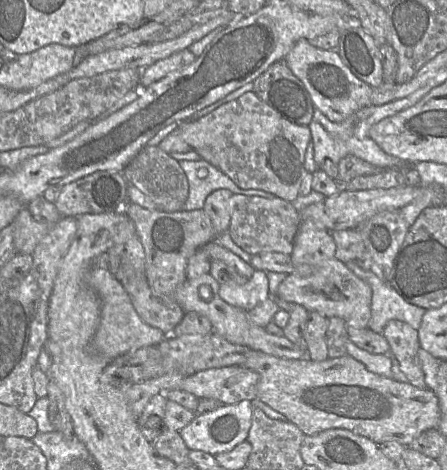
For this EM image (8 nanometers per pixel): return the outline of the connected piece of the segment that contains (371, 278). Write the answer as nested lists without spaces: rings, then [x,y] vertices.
[[[348,261],[345,265],[371,288],[371,318],[368,328],[382,334],[390,320],[405,322],[416,330],[419,328],[426,309],[406,302],[388,282],[381,281],[370,270],[363,270],[354,261]]]

